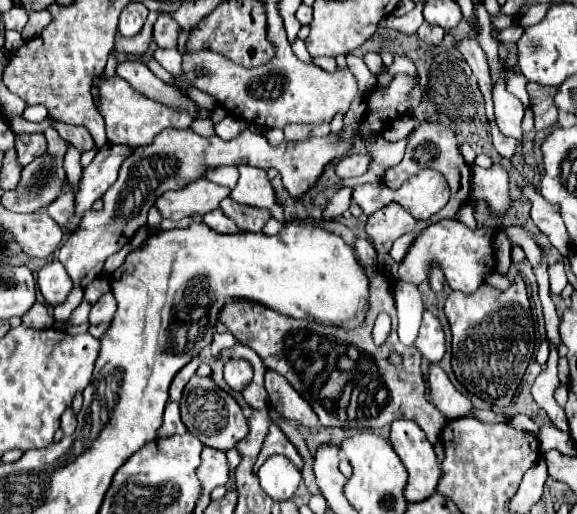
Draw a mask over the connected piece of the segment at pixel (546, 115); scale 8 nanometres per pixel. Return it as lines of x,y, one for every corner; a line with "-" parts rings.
527,83
527,93
531,99
531,111
535,113
535,129
547,129
557,123
559,109
553,103
557,87
547,87
541,83

